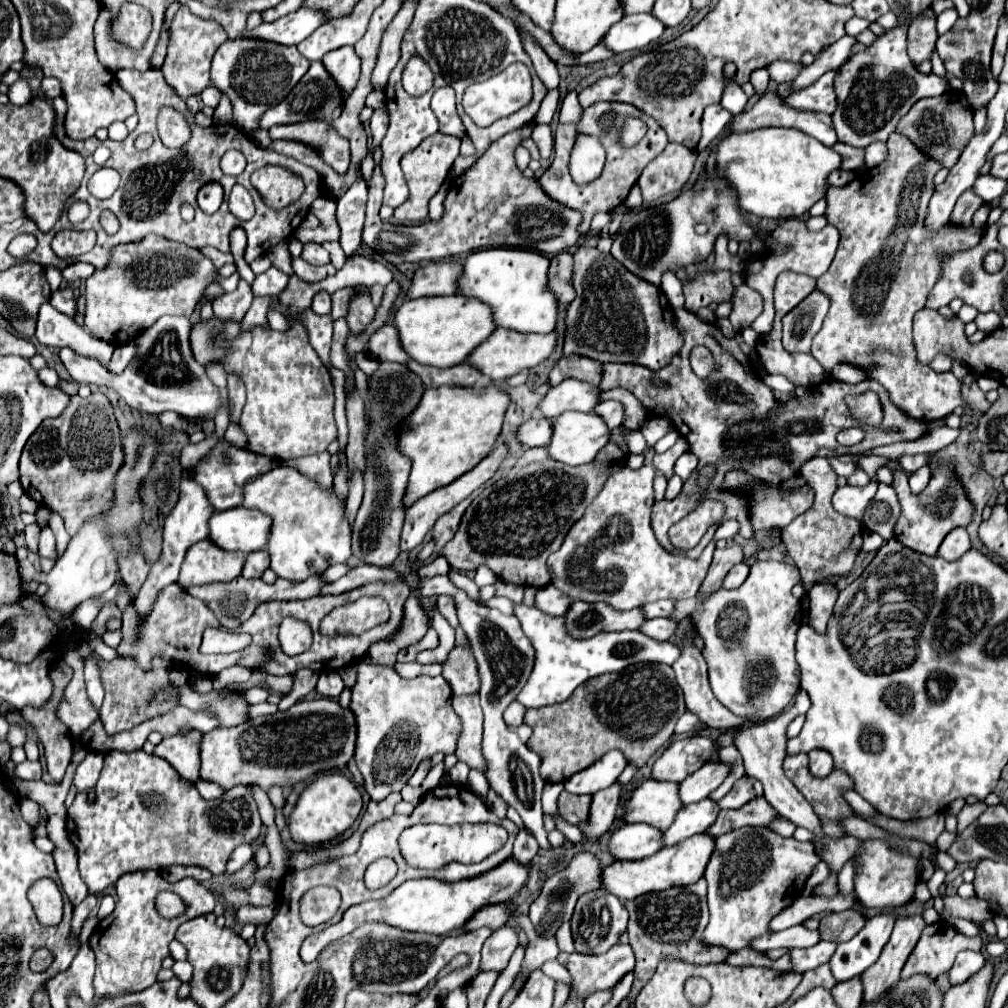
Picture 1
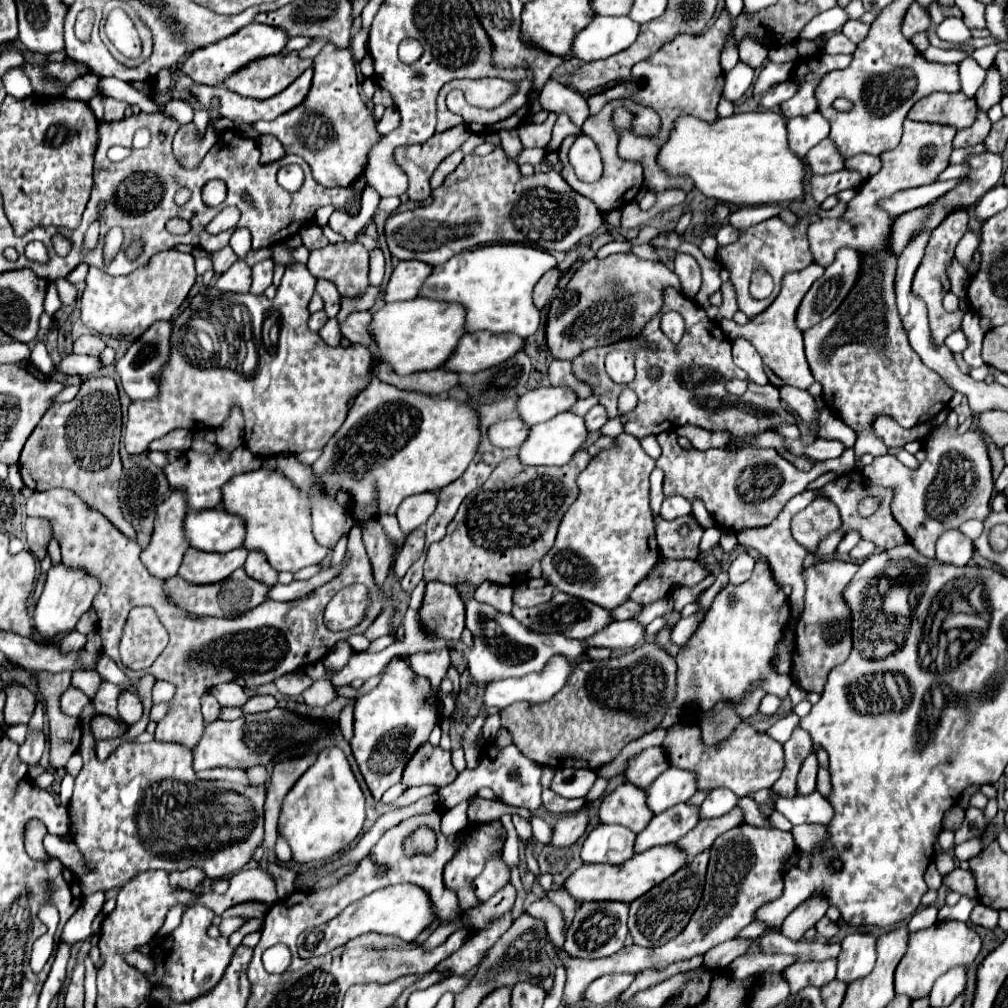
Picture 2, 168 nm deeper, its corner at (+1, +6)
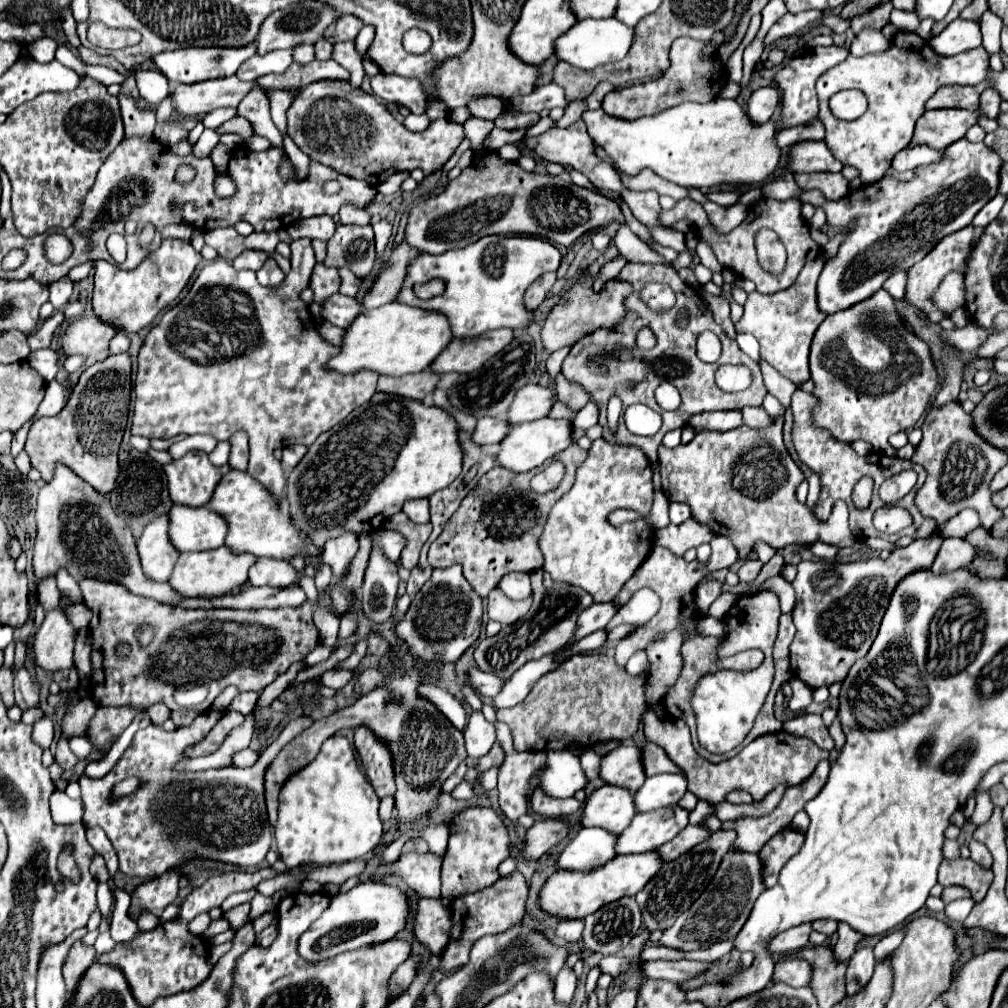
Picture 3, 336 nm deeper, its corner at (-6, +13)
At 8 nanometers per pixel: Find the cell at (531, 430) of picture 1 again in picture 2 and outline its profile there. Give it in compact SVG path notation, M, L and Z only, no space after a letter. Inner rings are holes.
M508 419L498 421L488 429L488 439L494 447L500 449L516 449L520 443L524 443L524 433L528 435L528 425L520 423L520 419Z

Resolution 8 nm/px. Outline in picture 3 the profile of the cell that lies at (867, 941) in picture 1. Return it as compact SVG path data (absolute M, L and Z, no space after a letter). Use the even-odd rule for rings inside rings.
M871 946L857 948L847 962L847 974L845 974L847 994L855 994L857 990L861 990L869 982L869 978L873 974L873 968L875 968L873 948Z

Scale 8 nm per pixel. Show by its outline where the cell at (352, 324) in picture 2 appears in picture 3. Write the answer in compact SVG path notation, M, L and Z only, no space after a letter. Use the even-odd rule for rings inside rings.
M335 294L323 304L323 318L339 328L347 328L347 324L351 324L351 320L355 320L361 312L361 302L343 294Z

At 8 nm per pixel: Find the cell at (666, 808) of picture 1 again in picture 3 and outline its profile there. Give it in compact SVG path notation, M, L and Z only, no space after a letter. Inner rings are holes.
M605 784L589 796L581 824L599 826L613 834L621 834L631 824L635 814L637 808L633 792L627 792L625 788L613 784Z

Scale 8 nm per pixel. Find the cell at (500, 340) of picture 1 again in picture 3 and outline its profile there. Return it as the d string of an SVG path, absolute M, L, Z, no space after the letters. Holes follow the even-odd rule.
M509 328L485 332L479 340L451 340L449 346L435 358L431 370L437 374L445 372L473 372L481 368L491 356L501 352L513 340Z

